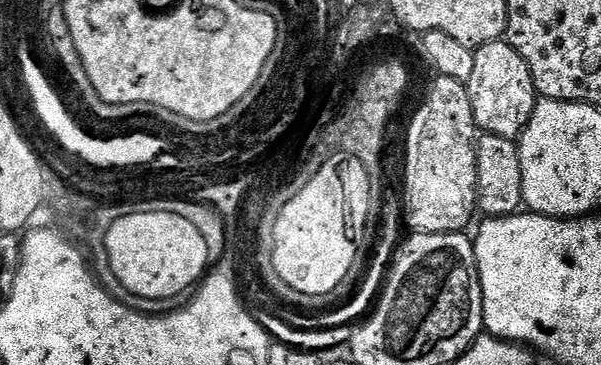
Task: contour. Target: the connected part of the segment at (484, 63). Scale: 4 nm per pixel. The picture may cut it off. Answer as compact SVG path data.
M508 41L483 44L473 51L475 69L471 72L471 80L467 84L471 96L471 112L475 112L475 124L478 131L504 138L520 139L527 128L527 120L531 120L531 112L535 112L539 95L531 80L531 72L510 46Z

